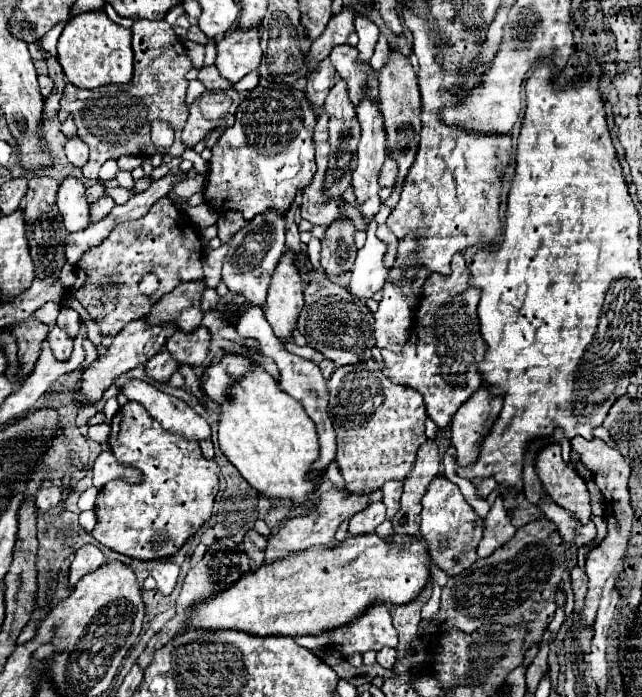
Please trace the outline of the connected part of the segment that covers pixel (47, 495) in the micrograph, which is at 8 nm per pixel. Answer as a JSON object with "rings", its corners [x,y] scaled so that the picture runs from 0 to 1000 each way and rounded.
{"rings":[[[78,697],[78,700],[62,700],[56,709],[56,729],[72,735],[84,726],[90,726],[97,717],[97,700],[90,697]]]}

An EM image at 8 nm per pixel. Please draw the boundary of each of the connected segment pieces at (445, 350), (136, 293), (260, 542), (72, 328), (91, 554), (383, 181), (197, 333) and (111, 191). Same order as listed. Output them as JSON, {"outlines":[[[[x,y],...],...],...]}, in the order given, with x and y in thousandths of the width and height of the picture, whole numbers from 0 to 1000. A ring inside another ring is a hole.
{"outlines":[[[[707,367],[701,396],[673,393],[673,399],[660,405],[657,436],[648,448],[645,471],[626,508],[595,505],[604,539],[620,548],[636,548],[660,568],[664,591],[682,614],[695,614],[710,588],[751,554],[748,537],[741,537],[741,525],[757,508],[741,451],[748,416],[732,413],[729,405],[732,387],[723,367]]],[[[259,281],[240,290],[227,310],[184,321],[156,353],[140,356],[118,379],[118,407],[106,422],[140,448],[143,459],[159,473],[159,494],[168,496],[199,462],[224,456],[237,436],[268,419],[277,407],[318,402],[315,364],[308,333],[302,333],[283,304]],[[231,390],[243,393],[249,405],[246,416],[234,425],[215,416],[221,396]]],[[[389,760],[389,763],[380,769],[377,789],[380,789],[380,795],[386,795],[386,801],[393,801],[402,812],[408,812],[408,806],[411,806],[411,789],[414,789],[414,772],[405,769],[399,760]]],[[[97,439],[87,465],[90,465],[100,476],[106,476],[109,485],[118,485],[121,473],[125,473],[125,453],[121,453],[118,445],[112,445],[112,442],[106,442],[106,439]]],[[[134,780],[128,783],[118,795],[115,795],[115,803],[112,803],[112,812],[109,812],[109,841],[115,844],[118,835],[134,826],[137,821],[143,818],[153,818],[156,812],[162,812],[165,803],[162,803],[162,795],[156,792],[156,786],[143,783],[143,780]]],[[[604,224],[604,227],[598,230],[595,244],[592,244],[592,253],[589,253],[589,267],[592,267],[592,270],[598,270],[598,267],[614,267],[614,261],[617,261],[617,244],[620,244],[617,232]]],[[[308,468],[302,476],[280,476],[259,491],[259,502],[268,508],[277,525],[293,522],[299,528],[312,528],[324,514],[327,499],[327,476],[318,468]]],[[[165,270],[165,278],[168,278],[181,293],[193,293],[193,290],[206,281],[206,273],[196,273],[196,270]]]]}

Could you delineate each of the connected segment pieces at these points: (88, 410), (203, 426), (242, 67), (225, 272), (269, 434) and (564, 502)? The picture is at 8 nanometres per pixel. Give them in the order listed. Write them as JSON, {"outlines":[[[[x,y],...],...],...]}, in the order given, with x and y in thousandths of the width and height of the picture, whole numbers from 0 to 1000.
{"outlines":[[[[146,581],[125,584],[117,601],[118,610],[121,613],[136,610],[140,600],[145,598],[150,591]]],[[[206,545],[190,554],[190,565],[199,574],[218,577],[240,603],[246,603],[259,617],[287,626],[290,631],[318,631],[327,628],[324,605],[308,597],[290,577],[274,568],[262,568],[227,551],[221,545]]],[[[361,40],[352,55],[336,60],[336,72],[340,77],[333,95],[343,100],[346,112],[352,112],[361,123],[377,109],[399,100],[408,86],[405,49],[399,40],[386,46]]],[[[427,301],[414,307],[402,307],[396,316],[383,321],[380,330],[374,330],[361,347],[358,359],[349,370],[346,382],[346,405],[358,416],[358,422],[380,425],[380,436],[389,439],[408,439],[414,433],[414,419],[421,410],[424,390],[430,385],[430,376],[442,364],[442,333],[445,333],[445,310],[439,313]]],[[[349,505],[321,525],[315,560],[343,582],[343,646],[389,697],[414,714],[467,720],[492,703],[492,694],[480,689],[498,646],[492,611],[474,594],[467,577],[442,565],[442,560],[433,557],[433,548],[408,525],[396,525],[396,519],[377,508]]],[[[857,637],[838,651],[835,677],[847,694],[854,714],[888,735],[903,752],[916,752],[919,714],[913,692],[894,671],[888,671],[888,666],[879,666],[869,637]]]]}

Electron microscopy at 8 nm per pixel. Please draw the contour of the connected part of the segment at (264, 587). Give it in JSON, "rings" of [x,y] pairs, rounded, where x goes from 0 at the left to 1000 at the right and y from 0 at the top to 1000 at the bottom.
{"rings":[[[586,766],[567,769],[545,769],[533,780],[517,789],[470,789],[452,795],[449,801],[411,809],[396,824],[380,824],[374,835],[358,841],[352,849],[308,864],[293,878],[293,892],[299,901],[321,901],[321,904],[377,904],[399,912],[495,912],[517,901],[548,892],[551,887],[564,884],[570,872],[583,864],[601,867],[632,867],[645,861],[670,829],[670,798],[667,783],[657,772],[636,772],[636,769],[611,769],[611,778],[598,778]]]}

